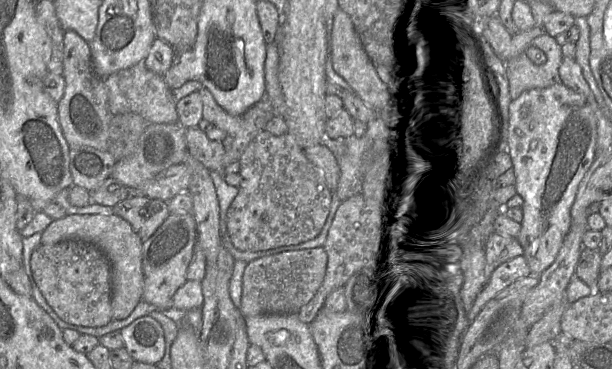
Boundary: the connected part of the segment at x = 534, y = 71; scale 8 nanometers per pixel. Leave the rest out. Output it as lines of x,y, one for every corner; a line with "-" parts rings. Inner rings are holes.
545,33
533,39
530,45
544,52
546,62
535,65
526,54
521,53
504,63
512,100
517,99
526,90
547,88
561,83
559,67
563,56
556,39

